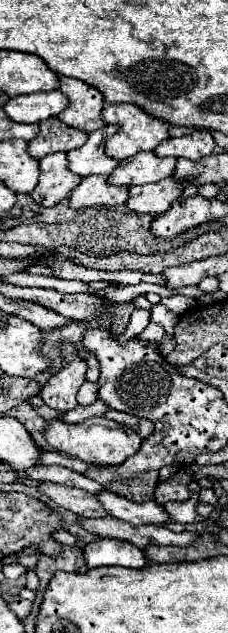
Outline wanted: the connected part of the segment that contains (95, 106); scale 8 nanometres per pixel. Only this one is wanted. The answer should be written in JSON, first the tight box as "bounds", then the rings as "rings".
{"bounds":[58,77,104,133],"rings":[[[60,77],[60,91],[68,97],[68,107],[58,115],[58,119],[72,127],[80,129],[84,133],[92,133],[96,129],[104,127],[104,121],[100,119],[100,111],[104,107],[104,95],[84,85],[84,81],[76,81],[72,77]]]}

